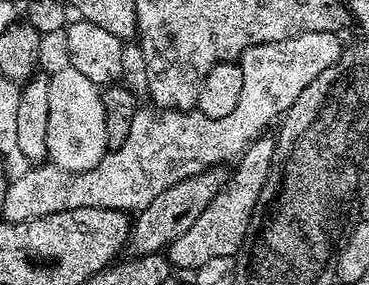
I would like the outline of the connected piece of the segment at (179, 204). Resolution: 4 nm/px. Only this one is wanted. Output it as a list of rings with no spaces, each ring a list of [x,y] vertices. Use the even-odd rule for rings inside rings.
[[[214,167],[167,187],[167,191],[159,191],[159,195],[155,195],[155,199],[151,199],[151,203],[147,203],[132,218],[128,248],[133,248],[132,252],[137,255],[168,250],[173,241],[179,239],[179,235],[183,235],[183,231],[191,231],[191,223],[195,223],[195,219],[199,219],[199,215],[207,211],[211,199],[219,195],[226,180],[226,170]]]

